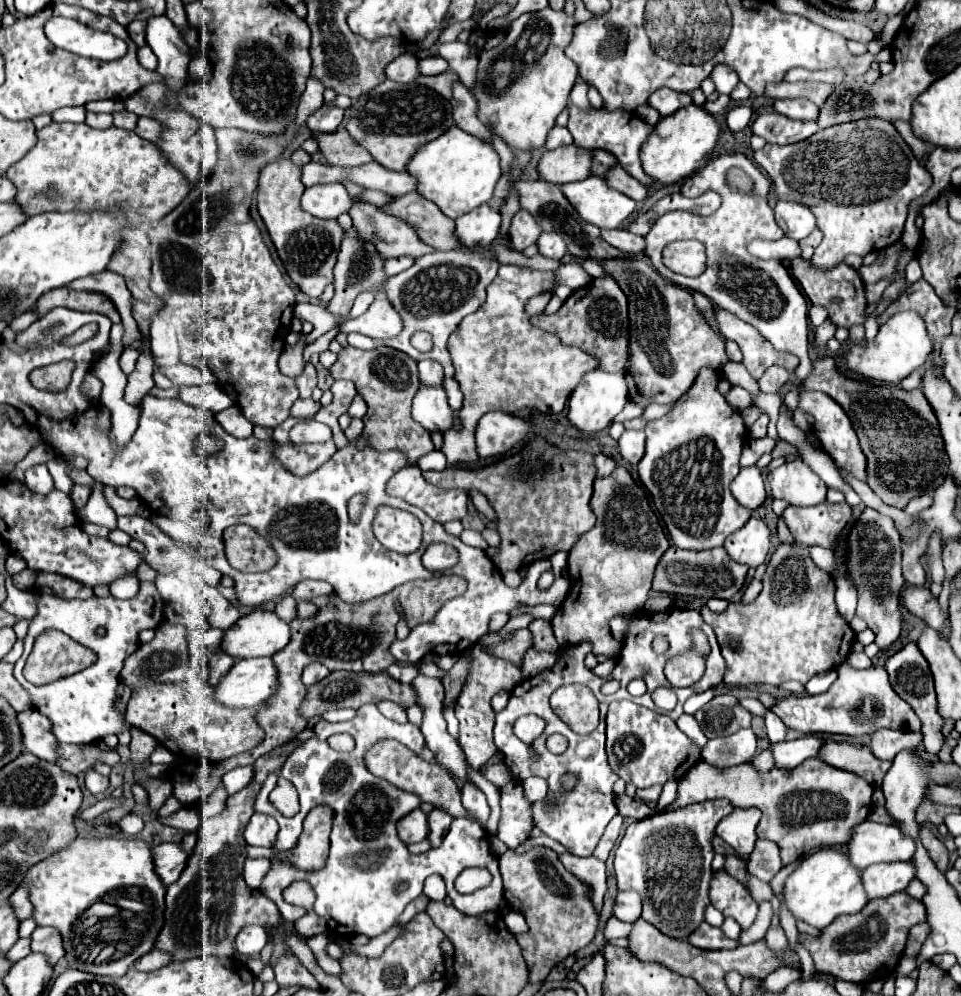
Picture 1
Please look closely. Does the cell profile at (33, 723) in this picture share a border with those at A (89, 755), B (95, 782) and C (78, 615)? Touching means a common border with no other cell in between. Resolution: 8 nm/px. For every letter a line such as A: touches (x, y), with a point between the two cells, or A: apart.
A: touches (56, 753)
B: apart
C: touches (49, 723)

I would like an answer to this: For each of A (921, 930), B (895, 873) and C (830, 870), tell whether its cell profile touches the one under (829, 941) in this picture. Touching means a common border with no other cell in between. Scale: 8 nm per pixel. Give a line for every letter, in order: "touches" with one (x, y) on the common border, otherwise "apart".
A: touches (907, 934)
B: touches (887, 896)
C: touches (845, 914)

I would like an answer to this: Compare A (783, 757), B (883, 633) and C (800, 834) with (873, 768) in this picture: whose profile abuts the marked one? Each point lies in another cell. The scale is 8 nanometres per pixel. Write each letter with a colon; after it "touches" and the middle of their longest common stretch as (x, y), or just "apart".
A: touches (821, 748)
B: apart
C: touches (847, 771)

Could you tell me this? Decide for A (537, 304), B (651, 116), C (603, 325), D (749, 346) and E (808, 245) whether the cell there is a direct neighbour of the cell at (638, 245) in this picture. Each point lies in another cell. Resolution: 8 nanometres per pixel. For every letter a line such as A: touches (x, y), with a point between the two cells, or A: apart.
A: apart
B: apart
C: apart
D: apart
E: apart

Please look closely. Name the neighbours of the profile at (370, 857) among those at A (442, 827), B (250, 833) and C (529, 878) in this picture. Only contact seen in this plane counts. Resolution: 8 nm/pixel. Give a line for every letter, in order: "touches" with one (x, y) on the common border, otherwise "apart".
A: touches (444, 835)
B: touches (273, 819)
C: touches (502, 882)

